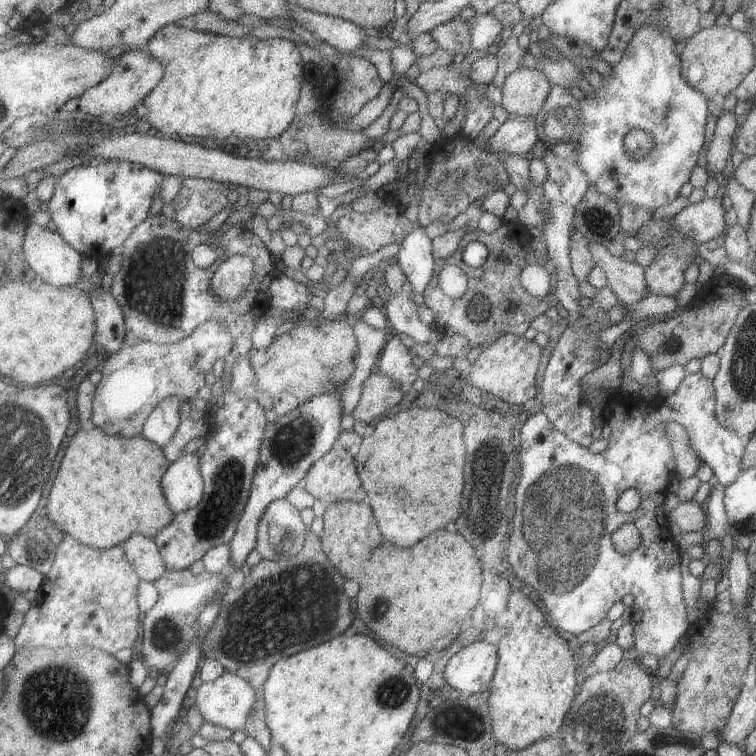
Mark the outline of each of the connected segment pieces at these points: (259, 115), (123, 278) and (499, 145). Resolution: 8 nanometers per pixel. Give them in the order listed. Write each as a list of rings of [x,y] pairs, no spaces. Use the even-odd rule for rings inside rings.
[[[171,23],[153,36],[147,51],[158,58],[166,70],[163,80],[143,101],[149,110],[146,119],[152,130],[159,130],[164,136],[265,140],[281,136],[295,120],[301,88],[307,80],[307,64],[294,37],[265,40],[254,36],[230,37]]]
[[[160,213],[149,215],[125,241],[120,251],[124,265],[114,275],[110,287],[126,316],[125,345],[138,345],[143,341],[162,345],[178,343],[192,335],[201,323],[209,321],[218,321],[234,339],[250,337],[255,332],[259,318],[271,306],[268,288],[281,273],[276,269],[265,242],[248,230],[244,223],[232,225],[222,234],[219,245],[224,246],[223,254],[209,268],[198,267],[193,256],[195,247],[206,243],[213,233],[213,229],[208,234],[197,232]],[[238,254],[254,258],[254,283],[237,300],[220,301],[212,292],[211,281],[223,261]]]
[[[508,116],[488,138],[488,151],[517,156],[523,156],[530,151],[538,139],[534,130],[534,122],[527,119]]]

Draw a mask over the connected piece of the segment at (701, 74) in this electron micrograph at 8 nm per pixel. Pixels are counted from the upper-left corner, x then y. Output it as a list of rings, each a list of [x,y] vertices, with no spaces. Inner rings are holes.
[[[717,23],[712,27],[697,30],[690,36],[678,57],[681,76],[685,82],[709,100],[717,93],[726,96],[739,86],[745,75],[753,68],[754,47],[746,30],[736,31]]]

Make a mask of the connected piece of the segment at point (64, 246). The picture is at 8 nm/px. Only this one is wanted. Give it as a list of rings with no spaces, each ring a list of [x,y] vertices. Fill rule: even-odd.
[[[28,222],[24,240],[24,251],[26,259],[31,268],[36,272],[37,279],[46,283],[51,283],[60,287],[65,285],[84,285],[87,276],[81,272],[81,260],[84,254],[73,248],[69,241],[57,230],[49,230],[45,226],[40,226],[37,222]]]

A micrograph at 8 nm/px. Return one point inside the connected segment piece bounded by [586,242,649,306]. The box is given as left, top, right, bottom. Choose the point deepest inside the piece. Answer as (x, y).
(626, 280)

